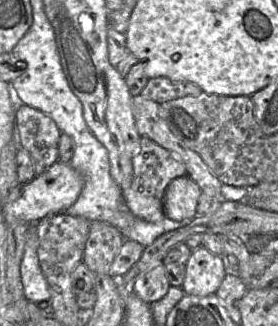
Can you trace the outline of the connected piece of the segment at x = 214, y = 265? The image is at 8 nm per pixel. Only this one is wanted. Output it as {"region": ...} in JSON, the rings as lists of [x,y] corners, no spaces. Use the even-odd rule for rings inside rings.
{"region":[[[201,246],[192,250],[182,289],[189,295],[213,295],[217,293],[226,275],[222,256]]]}

